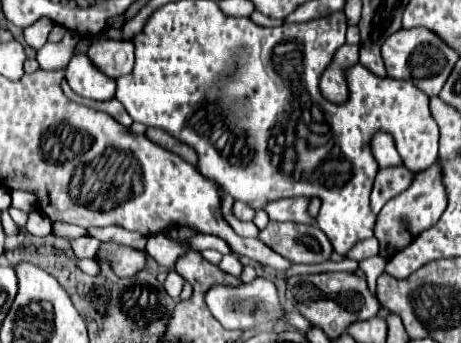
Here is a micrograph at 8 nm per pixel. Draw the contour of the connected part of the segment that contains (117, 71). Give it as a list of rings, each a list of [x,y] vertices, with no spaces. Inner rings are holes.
[[[97,41],[89,47],[87,57],[107,77],[117,79],[133,69],[133,41]]]

